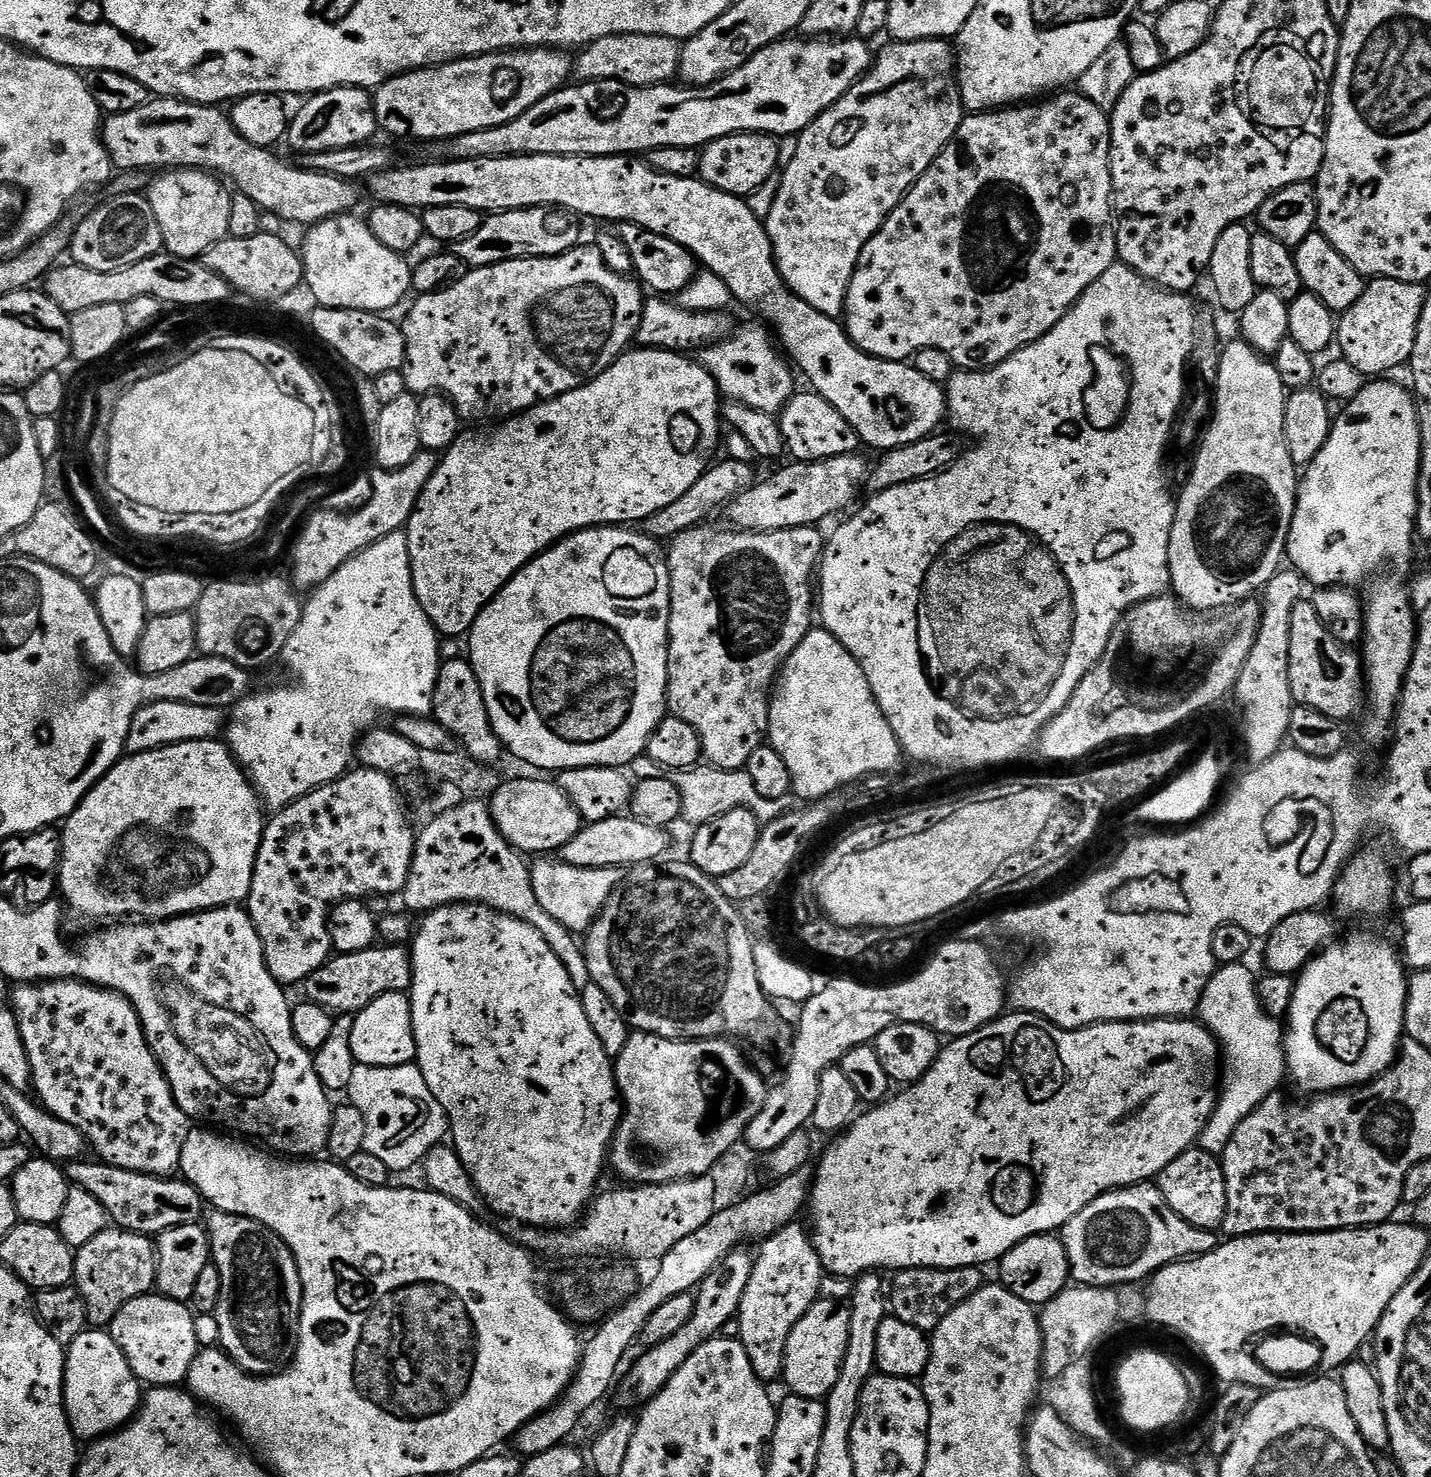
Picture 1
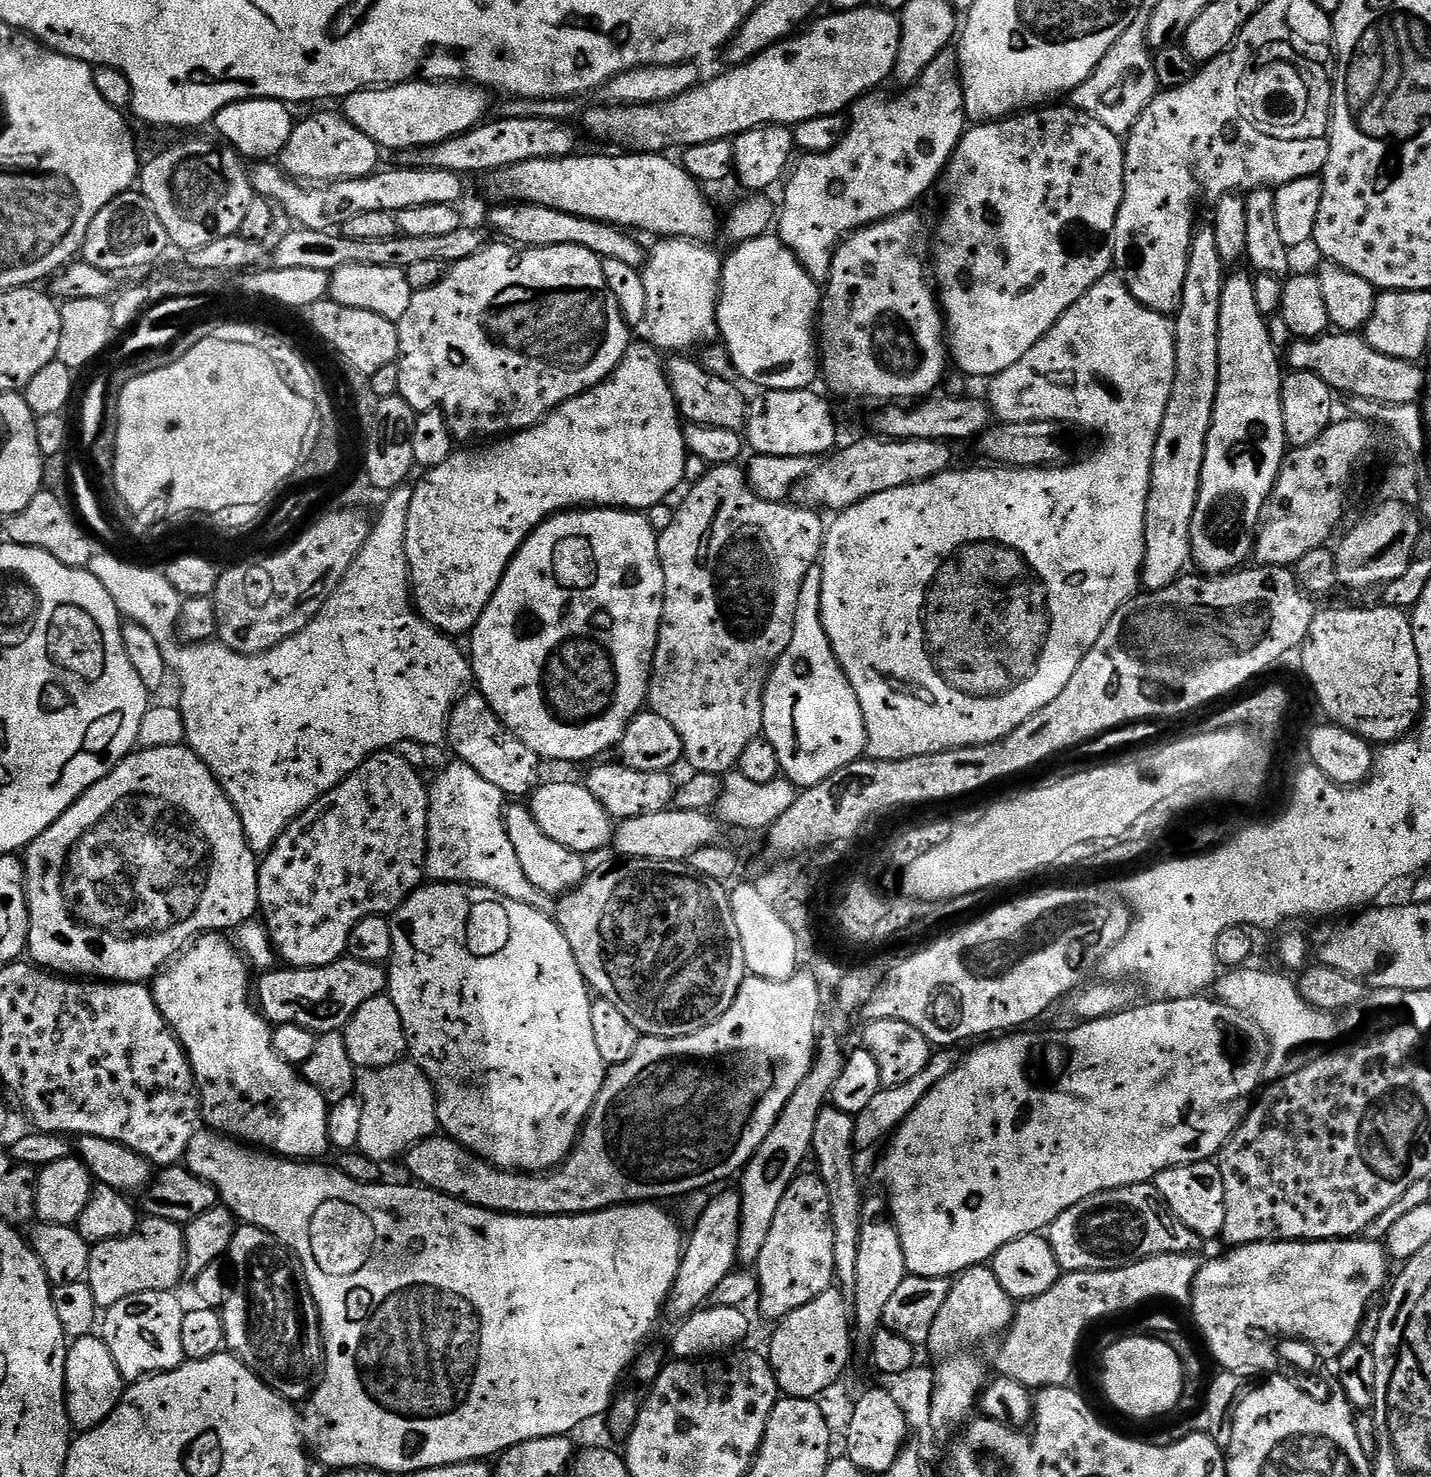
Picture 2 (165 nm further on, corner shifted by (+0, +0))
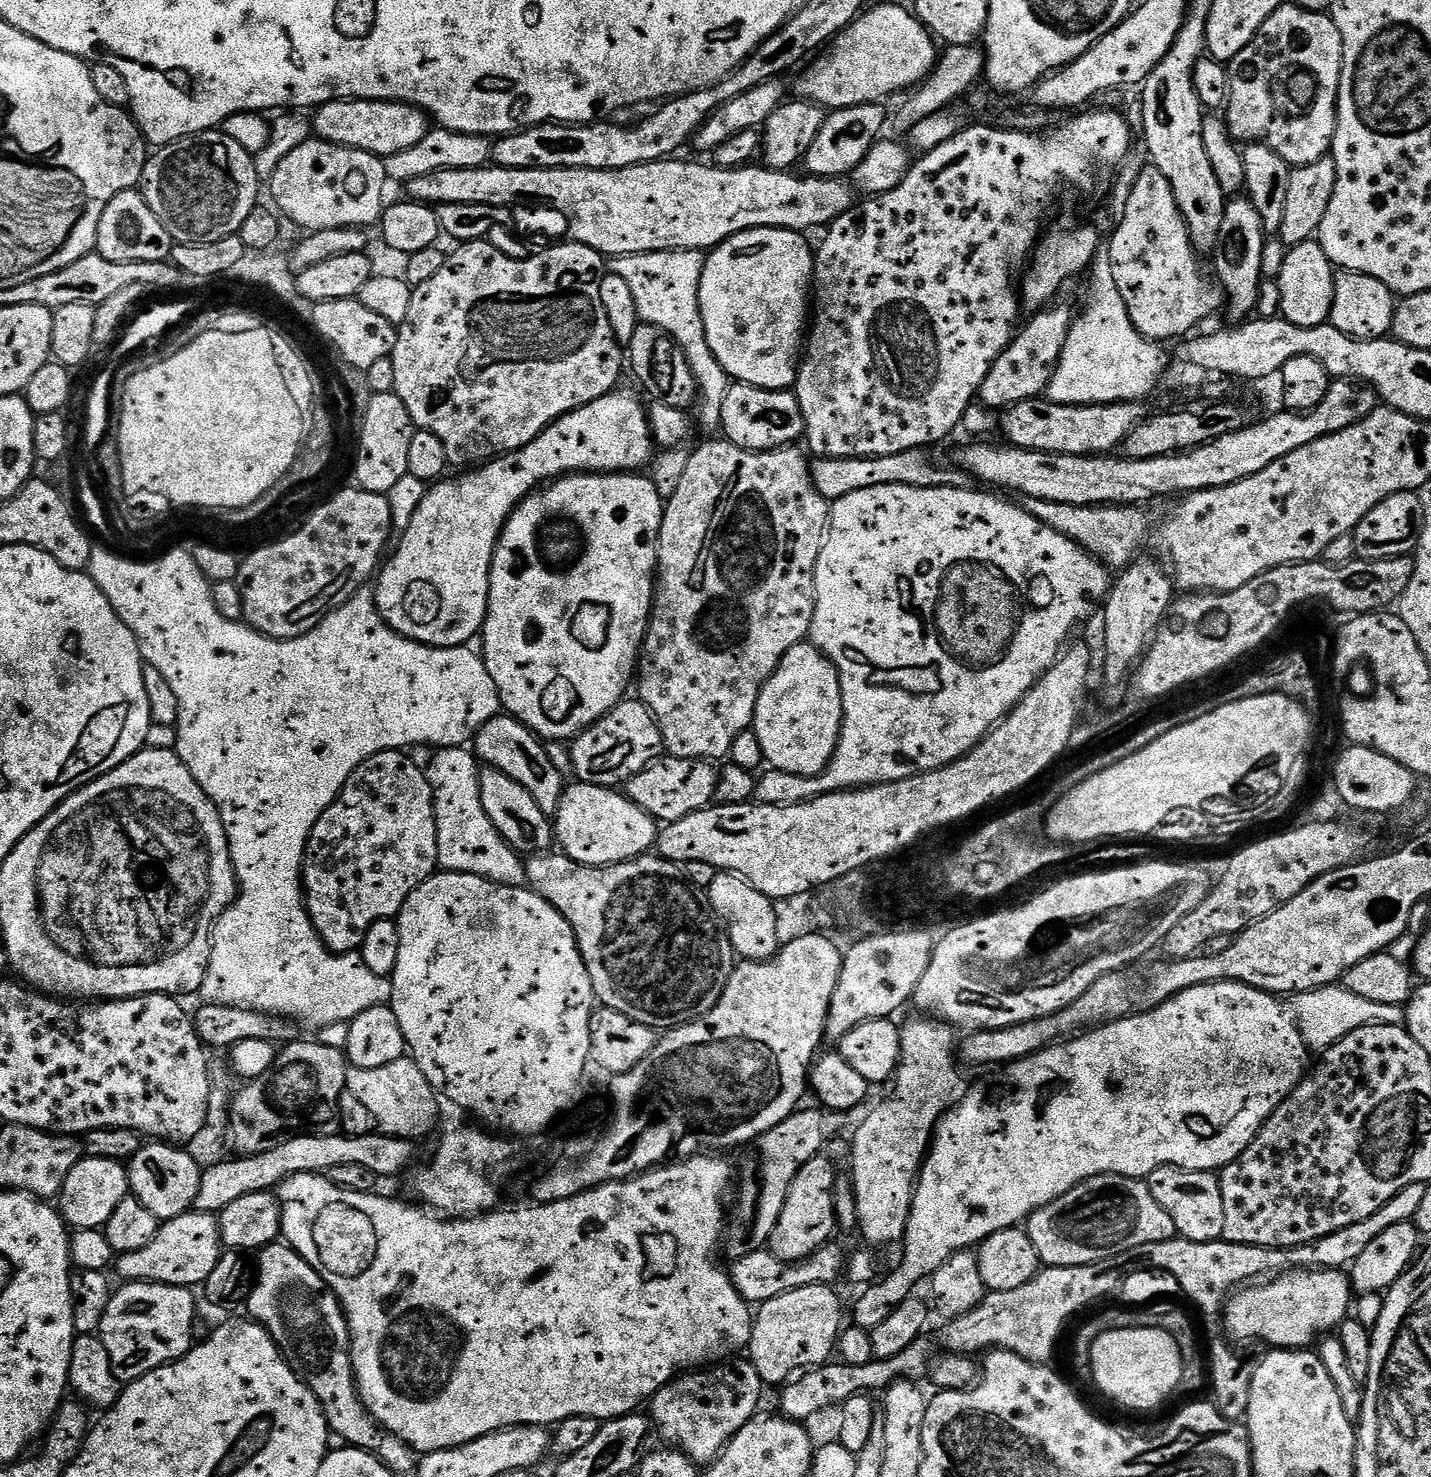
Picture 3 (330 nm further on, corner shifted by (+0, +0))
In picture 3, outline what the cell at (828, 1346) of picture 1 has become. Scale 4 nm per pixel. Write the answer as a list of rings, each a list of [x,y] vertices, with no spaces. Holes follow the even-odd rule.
[[[827,1284],[802,1286],[759,1305],[746,1352],[765,1385],[783,1385],[789,1378],[833,1359],[842,1331],[840,1300],[836,1297],[836,1290]]]

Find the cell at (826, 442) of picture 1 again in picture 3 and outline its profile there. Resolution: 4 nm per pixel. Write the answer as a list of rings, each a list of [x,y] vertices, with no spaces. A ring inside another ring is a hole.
[[[736,382],[729,387],[722,401],[720,428],[723,439],[742,450],[769,452],[775,448],[795,445],[796,439],[799,441],[804,435],[804,419],[795,391],[775,392]]]

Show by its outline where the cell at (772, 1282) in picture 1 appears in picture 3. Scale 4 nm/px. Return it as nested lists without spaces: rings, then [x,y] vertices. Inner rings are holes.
[[[821,1154],[810,1158],[810,1162],[806,1162],[806,1166],[798,1170],[798,1174],[794,1174],[794,1182],[790,1182],[786,1206],[782,1206],[778,1226],[774,1226],[770,1241],[770,1251],[780,1260],[804,1260],[823,1244],[829,1243],[833,1239],[832,1231],[837,1231],[835,1184],[838,1172],[826,1157],[827,1155]]]

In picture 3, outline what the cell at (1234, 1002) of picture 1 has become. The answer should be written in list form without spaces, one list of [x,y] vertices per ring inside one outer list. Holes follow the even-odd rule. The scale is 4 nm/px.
[[[1342,986],[1316,988],[1313,992],[1302,992],[1295,997],[1294,1019],[1300,1025],[1309,1049],[1323,1050],[1334,1046],[1346,1034],[1358,1030],[1364,1024],[1398,1024],[1406,1020],[1405,1009],[1401,1006],[1382,1006],[1378,1002],[1370,1002],[1367,998],[1358,998],[1358,994],[1350,994]]]

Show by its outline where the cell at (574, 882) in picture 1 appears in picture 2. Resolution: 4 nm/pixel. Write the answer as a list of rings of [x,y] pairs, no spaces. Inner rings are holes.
[[[512,802],[507,805],[504,814],[504,825],[506,834],[510,834],[510,842],[514,846],[514,854],[518,854],[518,863],[526,878],[538,886],[547,896],[559,898],[566,892],[578,887],[584,881],[584,877],[590,871],[590,864],[587,864],[581,853],[570,850],[566,846],[558,846],[554,838],[546,838],[542,834],[542,826],[534,822],[531,807],[524,802]]]

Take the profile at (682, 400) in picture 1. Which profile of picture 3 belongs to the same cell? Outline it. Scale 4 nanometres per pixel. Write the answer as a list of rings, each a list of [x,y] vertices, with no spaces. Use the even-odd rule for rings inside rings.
[[[620,391],[607,392],[602,398],[558,417],[555,422],[542,430],[542,434],[538,434],[538,438],[534,438],[534,442],[522,446],[517,452],[510,452],[506,456],[473,467],[463,474],[456,474],[453,480],[448,480],[449,478],[441,479],[425,491],[418,510],[414,510],[414,518],[410,518],[410,526],[406,526],[406,530],[399,537],[400,545],[397,546],[392,560],[385,559],[383,561],[382,567],[374,580],[376,605],[380,611],[380,616],[399,636],[404,636],[407,640],[416,640],[420,644],[429,644],[432,648],[463,648],[468,638],[482,632],[484,620],[488,617],[488,591],[490,590],[490,574],[492,573],[492,559],[496,553],[496,544],[500,541],[500,535],[504,533],[504,524],[512,517],[512,512],[525,498],[532,495],[541,486],[569,474],[632,474],[637,470],[644,470],[649,467],[654,456],[654,451],[652,452],[654,441],[652,431],[648,425],[646,404],[643,404],[634,393]]]

